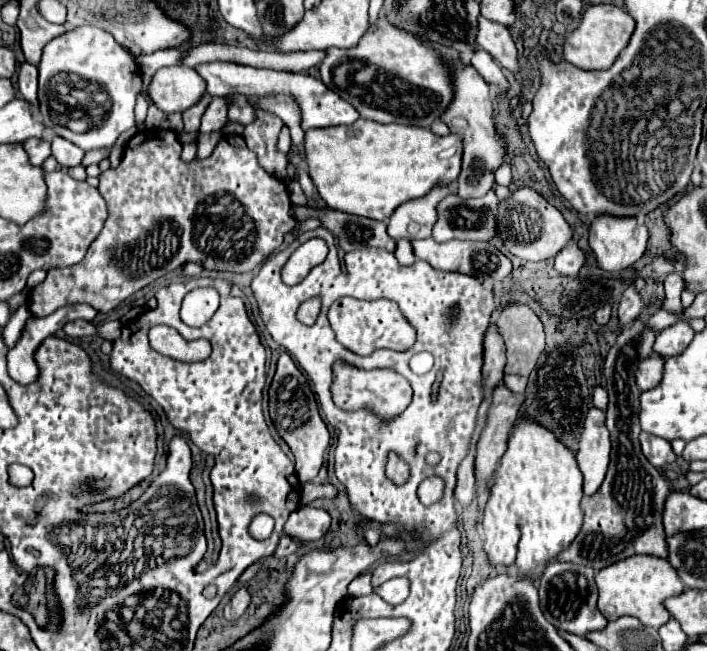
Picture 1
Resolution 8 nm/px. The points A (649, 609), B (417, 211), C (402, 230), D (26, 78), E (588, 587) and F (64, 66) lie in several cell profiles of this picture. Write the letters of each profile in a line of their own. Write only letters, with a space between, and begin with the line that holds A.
A
B C
D
E
F

